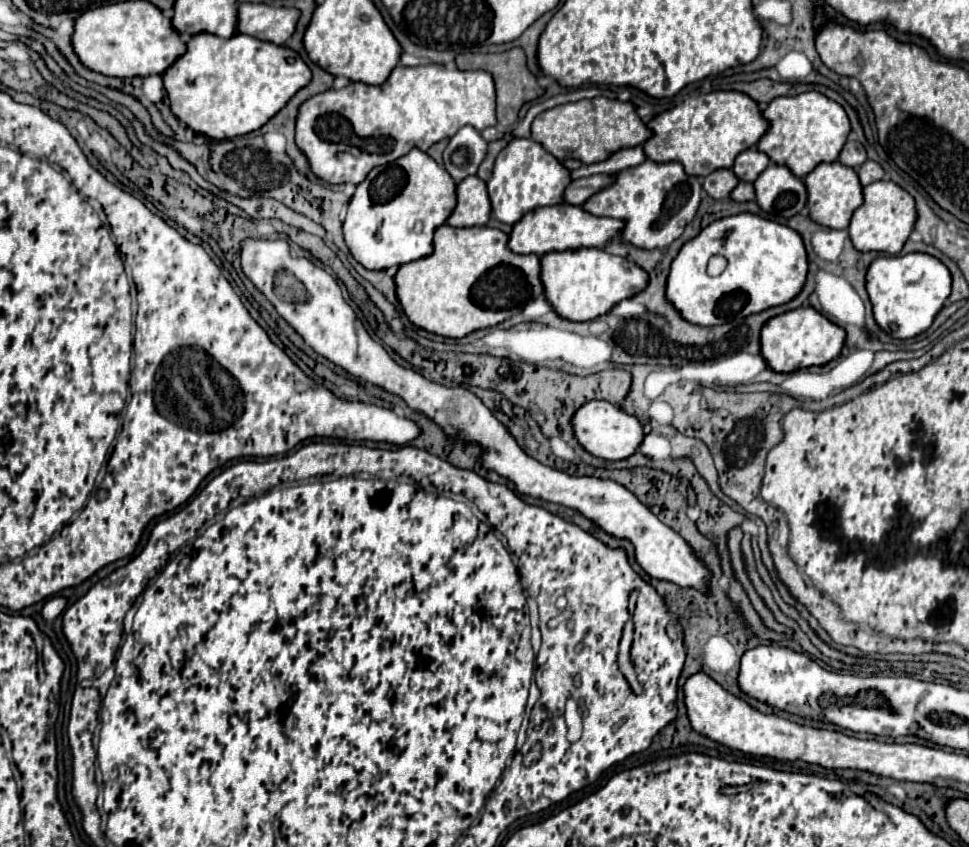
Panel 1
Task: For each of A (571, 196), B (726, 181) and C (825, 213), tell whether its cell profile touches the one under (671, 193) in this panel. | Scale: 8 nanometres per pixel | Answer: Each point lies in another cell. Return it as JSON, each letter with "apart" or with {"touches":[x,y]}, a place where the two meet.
{"A":{"touches":[598,191]},"B":{"touches":[702,187]},"C":"apart"}

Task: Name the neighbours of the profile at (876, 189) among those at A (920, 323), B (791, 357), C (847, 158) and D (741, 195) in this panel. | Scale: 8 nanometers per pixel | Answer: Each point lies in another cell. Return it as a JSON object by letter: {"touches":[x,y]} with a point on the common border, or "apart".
{"A":{"touches":[889,254]},"B":"apart","C":"apart","D":"apart"}

